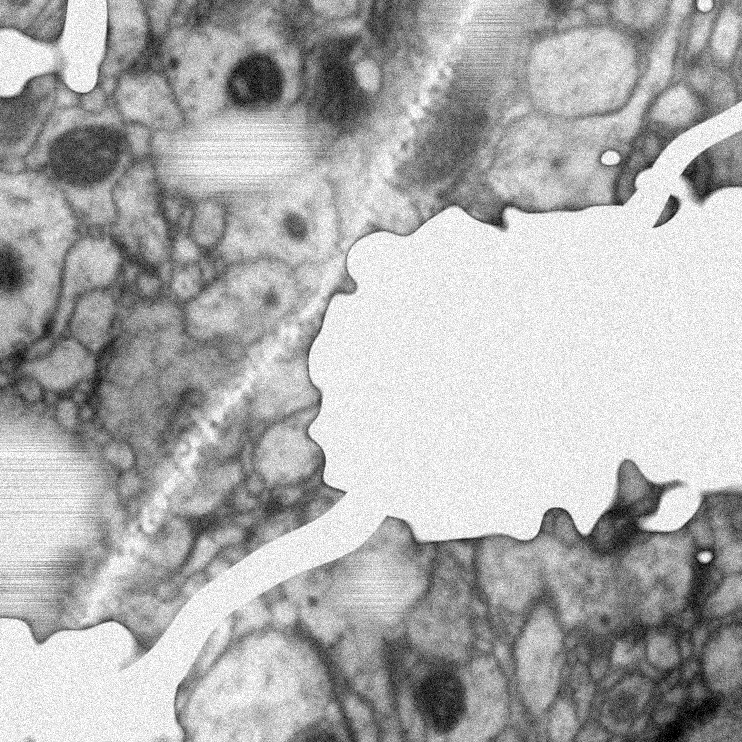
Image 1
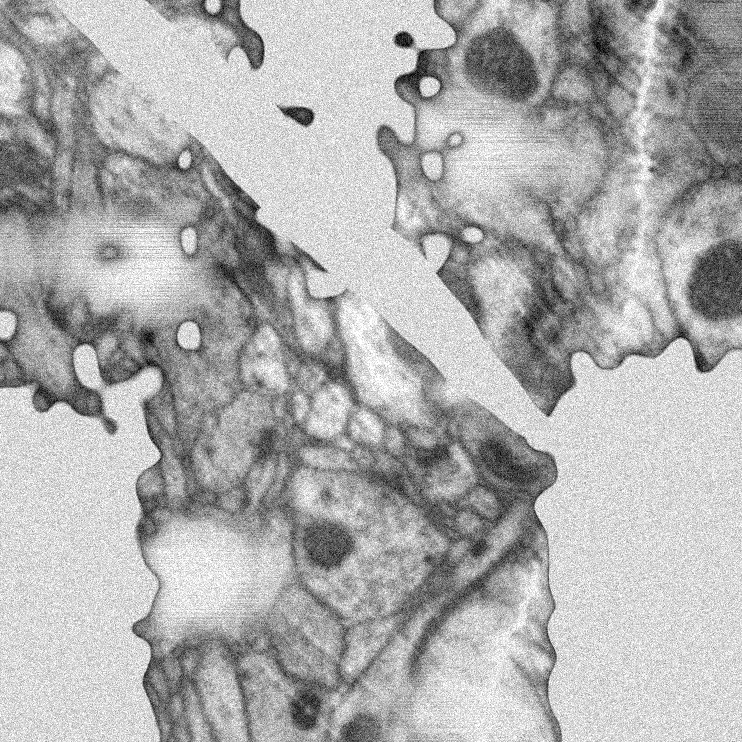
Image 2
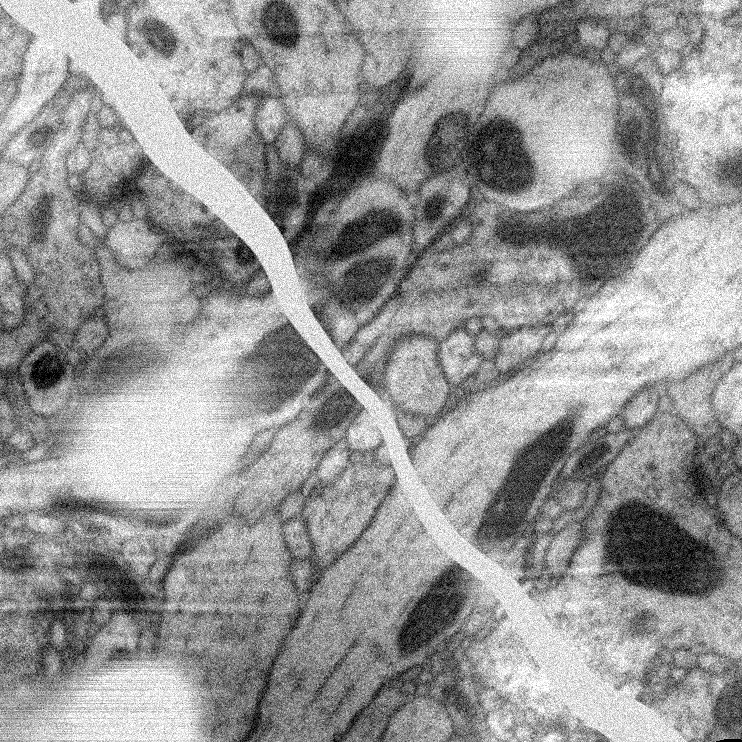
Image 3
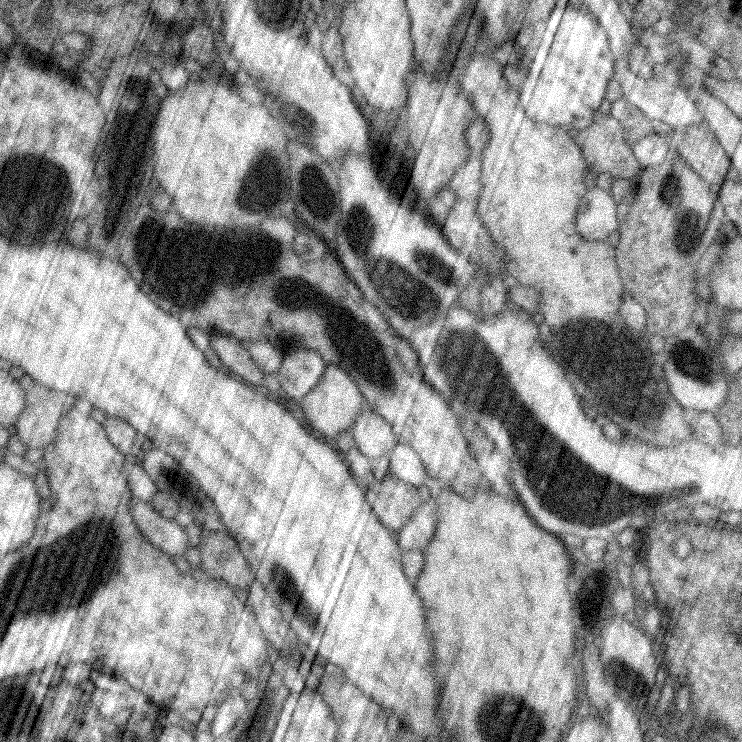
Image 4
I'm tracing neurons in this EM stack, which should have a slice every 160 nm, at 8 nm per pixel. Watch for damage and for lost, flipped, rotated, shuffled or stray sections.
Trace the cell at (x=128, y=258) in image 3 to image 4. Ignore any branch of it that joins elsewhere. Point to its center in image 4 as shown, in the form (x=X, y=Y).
(x=596, y=214)

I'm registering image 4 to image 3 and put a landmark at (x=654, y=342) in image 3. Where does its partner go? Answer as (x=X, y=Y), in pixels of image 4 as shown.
(x=101, y=353)

